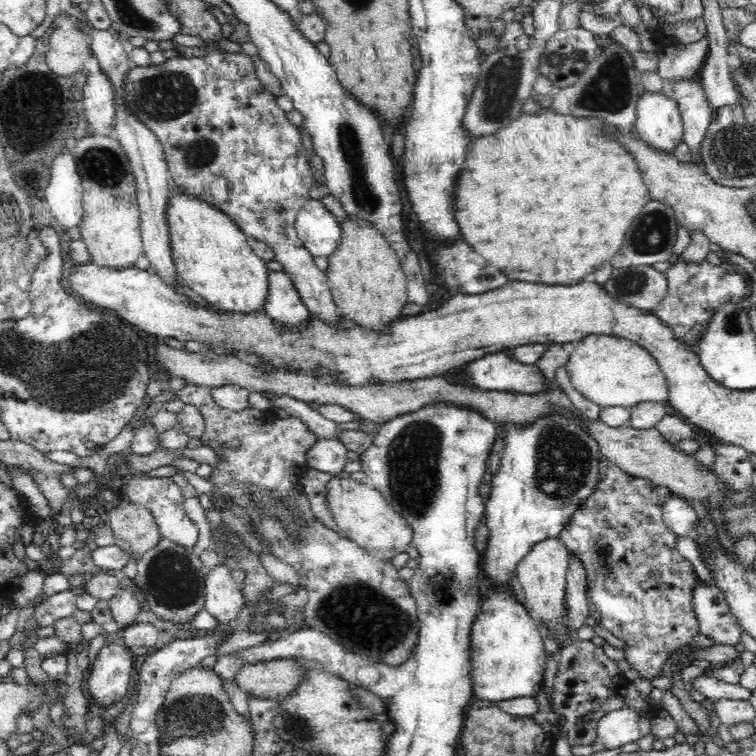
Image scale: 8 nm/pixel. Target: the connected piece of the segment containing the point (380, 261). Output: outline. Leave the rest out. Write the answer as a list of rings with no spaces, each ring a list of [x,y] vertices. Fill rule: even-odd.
[[[347,214],[340,226],[338,248],[327,256],[328,266],[325,269],[334,303],[339,312],[360,329],[390,335],[393,324],[404,318],[404,306],[409,304],[406,273],[398,255],[391,250],[390,243],[382,234],[367,222],[354,220]]]

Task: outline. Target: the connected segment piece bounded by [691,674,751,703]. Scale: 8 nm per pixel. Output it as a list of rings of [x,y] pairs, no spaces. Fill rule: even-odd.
[[[701,675],[691,680],[694,690],[701,692],[705,698],[711,698],[712,701],[718,702],[722,699],[732,699],[737,701],[748,701],[751,691],[739,684],[728,684],[714,675]]]

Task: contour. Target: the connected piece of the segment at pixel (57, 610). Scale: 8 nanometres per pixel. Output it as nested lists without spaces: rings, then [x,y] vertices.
[[[70,587],[45,598],[33,613],[38,628],[53,626],[56,620],[72,616],[76,610],[76,591]]]

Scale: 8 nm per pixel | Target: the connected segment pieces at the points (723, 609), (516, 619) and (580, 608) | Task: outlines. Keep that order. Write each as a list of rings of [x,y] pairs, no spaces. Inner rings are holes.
[[[698,577],[698,586],[693,590],[693,609],[699,624],[699,634],[712,638],[714,644],[727,644],[737,646],[742,640],[742,632],[738,627],[737,620],[732,616],[725,596],[716,586],[702,582]]]
[[[490,590],[482,612],[471,628],[471,681],[473,696],[497,703],[534,696],[544,683],[546,651],[537,622],[522,603],[506,592]]]
[[[567,550],[569,562],[566,572],[565,599],[568,600],[568,625],[570,625],[570,642],[577,636],[578,629],[584,626],[589,616],[589,597],[587,596],[589,578],[582,560]]]

